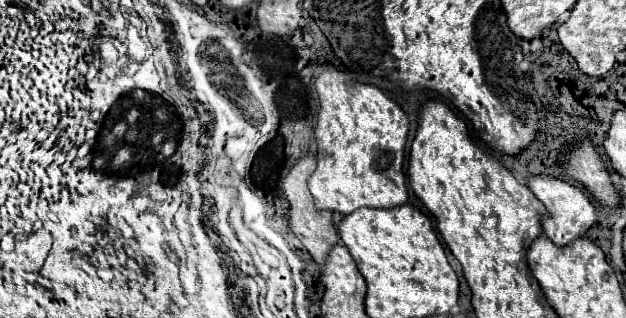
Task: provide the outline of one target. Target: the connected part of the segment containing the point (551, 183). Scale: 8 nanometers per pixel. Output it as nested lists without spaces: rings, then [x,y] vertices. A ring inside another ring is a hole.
[[[528,176],[526,184],[550,214],[548,218],[542,220],[542,230],[544,230],[544,236],[550,238],[556,246],[568,246],[576,238],[584,236],[598,222],[596,206],[580,188],[552,176]]]

